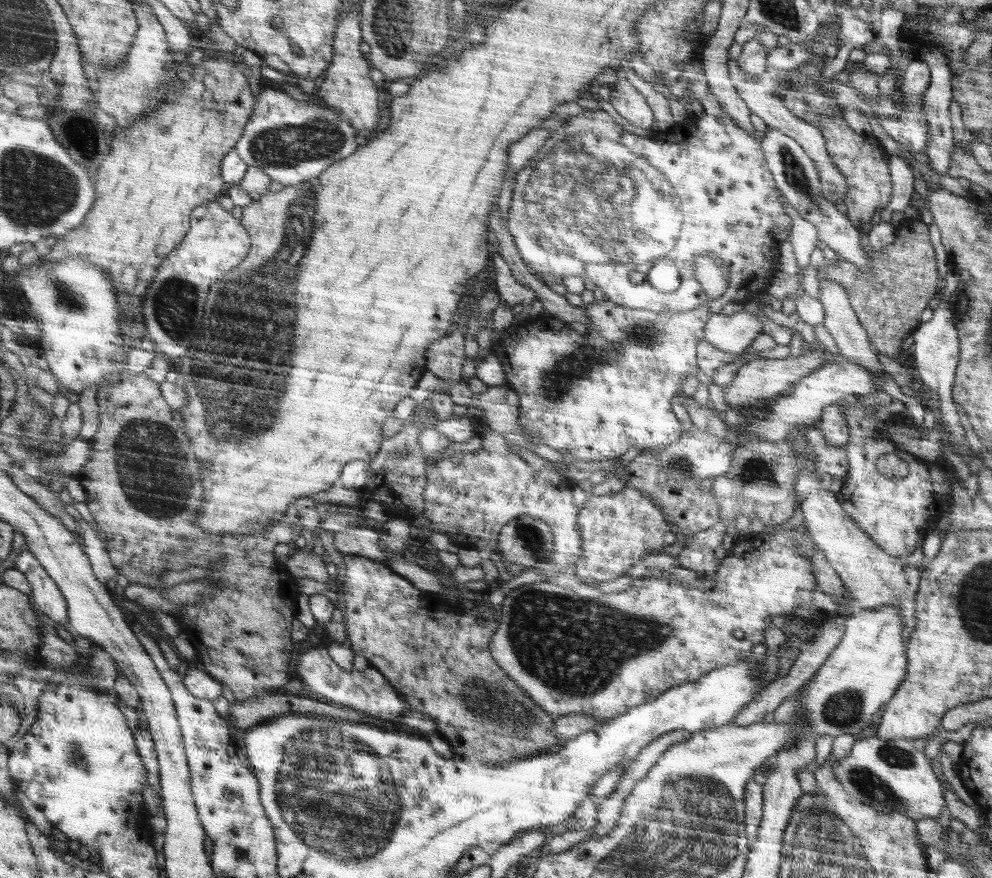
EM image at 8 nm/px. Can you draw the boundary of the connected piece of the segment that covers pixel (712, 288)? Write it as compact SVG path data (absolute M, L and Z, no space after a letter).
M715 254L695 257L695 275L708 299L716 299L728 290L728 268Z

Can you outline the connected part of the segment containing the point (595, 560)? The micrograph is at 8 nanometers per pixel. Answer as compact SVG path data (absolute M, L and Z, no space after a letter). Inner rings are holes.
M624 486L618 493L606 495L594 495L581 508L579 516L579 531L583 535L583 556L575 562L576 572L586 584L595 582L606 582L620 578L628 570L641 562L644 554L664 553L668 544L672 544L674 532L670 528L670 522L663 514L663 511L641 490Z

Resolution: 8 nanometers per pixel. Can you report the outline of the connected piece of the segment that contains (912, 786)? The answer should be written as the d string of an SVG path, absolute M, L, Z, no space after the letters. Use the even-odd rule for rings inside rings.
M857 737L848 757L838 760L832 770L848 794L884 814L900 813L916 820L938 818L947 806L940 780L929 759L914 745L914 739Z

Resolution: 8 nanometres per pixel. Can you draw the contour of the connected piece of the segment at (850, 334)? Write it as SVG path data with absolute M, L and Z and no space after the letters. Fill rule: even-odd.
M828 278L819 279L819 297L818 300L824 307L824 320L822 324L824 328L831 334L838 346L838 352L843 360L848 362L858 363L862 368L866 368L872 376L882 376L882 364L878 361L876 352L872 350L872 345L868 336L866 336L866 329L859 321L859 317L855 314L854 308L851 306L849 295L845 288Z

